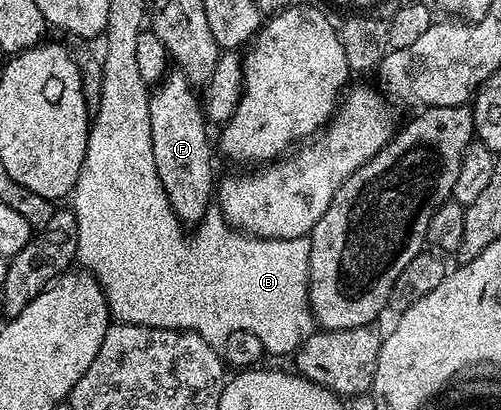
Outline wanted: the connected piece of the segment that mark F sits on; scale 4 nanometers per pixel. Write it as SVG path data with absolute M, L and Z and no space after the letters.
M170 71L157 82L155 88L149 95L149 114L151 115L151 155L155 155L155 171L159 171L159 183L163 183L163 191L167 191L167 199L171 203L171 207L175 211L177 218L181 220L182 225L186 227L195 227L205 218L205 212L210 209L215 201L215 177L213 181L213 153L215 157L215 149L209 146L209 133L207 122L205 119L205 111L202 102L199 100L198 90L188 81L179 71Z

